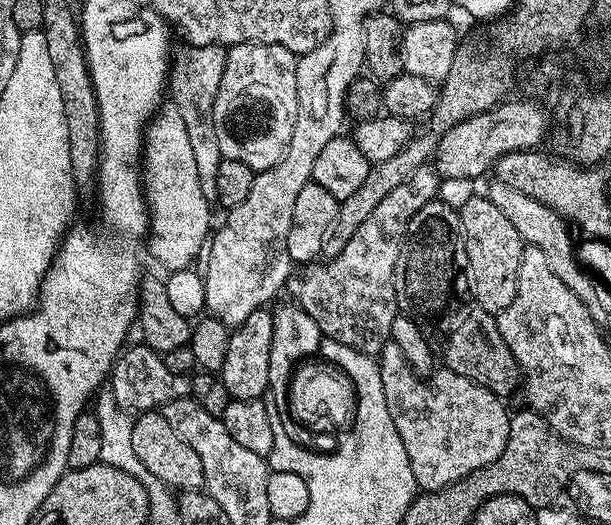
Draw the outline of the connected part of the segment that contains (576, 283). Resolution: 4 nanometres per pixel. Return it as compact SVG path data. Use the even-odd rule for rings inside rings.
M491 179L489 183L488 198L492 202L492 206L497 206L504 214L504 218L508 218L508 222L512 222L512 226L516 226L516 230L526 244L534 244L540 250L544 250L544 255L548 257L548 262L552 266L556 278L560 278L560 282L564 282L564 286L568 286L568 290L572 290L584 301L593 301L594 284L589 280L590 276L584 271L582 264L579 263L579 257L576 255L576 240L570 237L571 229L568 227L567 221L554 213L548 206L536 202L536 198L528 198L528 194L520 194L520 190L515 190L505 182Z

